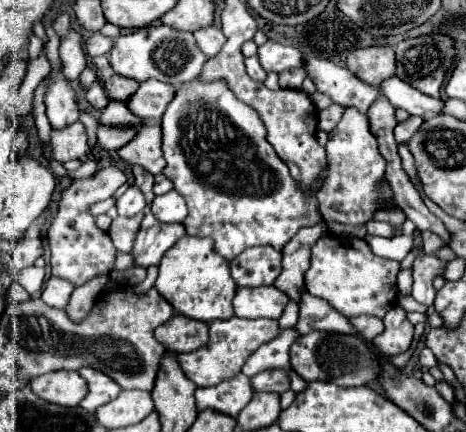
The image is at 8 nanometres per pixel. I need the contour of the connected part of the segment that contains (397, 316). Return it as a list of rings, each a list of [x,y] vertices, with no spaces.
[[[395,306],[393,310],[389,310],[389,314],[385,314],[383,324],[385,330],[371,340],[373,346],[385,356],[405,352],[413,338],[413,324],[407,320],[405,310],[401,306]]]

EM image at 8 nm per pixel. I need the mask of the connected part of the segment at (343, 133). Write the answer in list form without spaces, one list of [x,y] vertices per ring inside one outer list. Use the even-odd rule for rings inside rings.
[[[353,106],[343,108],[343,118],[327,142],[329,174],[321,188],[321,214],[325,220],[345,224],[363,224],[373,218],[373,198],[377,198],[377,182],[385,178],[385,160],[377,150],[377,142],[367,126],[367,116]]]

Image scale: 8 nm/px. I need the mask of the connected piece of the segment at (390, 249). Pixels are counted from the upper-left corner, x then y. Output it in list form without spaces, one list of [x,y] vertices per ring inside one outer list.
[[[406,230],[391,239],[369,235],[365,239],[374,254],[401,262],[413,247],[413,232]]]

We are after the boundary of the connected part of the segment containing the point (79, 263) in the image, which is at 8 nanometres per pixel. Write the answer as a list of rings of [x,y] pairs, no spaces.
[[[107,166],[97,170],[91,180],[73,180],[61,192],[53,224],[47,230],[47,244],[51,250],[51,276],[59,276],[71,282],[73,286],[81,286],[93,280],[95,276],[109,276],[113,272],[117,248],[113,246],[109,234],[97,228],[95,218],[89,214],[89,208],[95,202],[113,196],[121,184],[125,184],[125,174],[115,166]]]

